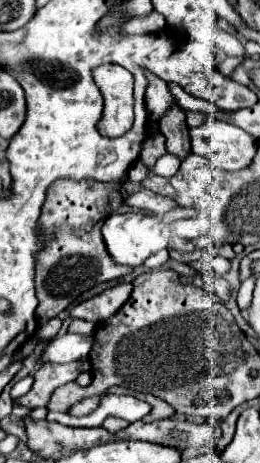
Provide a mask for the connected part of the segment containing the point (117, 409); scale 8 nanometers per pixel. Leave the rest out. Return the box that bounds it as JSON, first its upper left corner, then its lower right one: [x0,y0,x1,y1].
[46,394,150,428]

